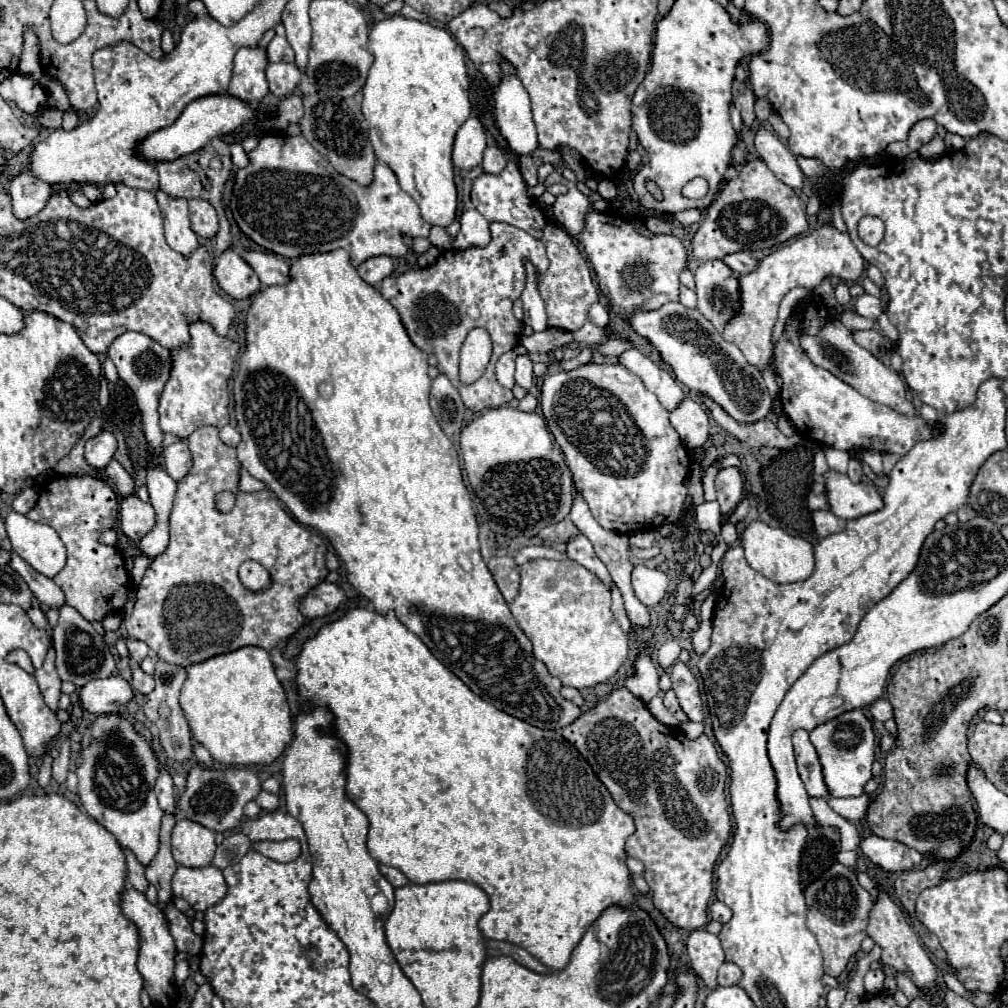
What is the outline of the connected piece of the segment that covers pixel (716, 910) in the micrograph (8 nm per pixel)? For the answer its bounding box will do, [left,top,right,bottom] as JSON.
[709,901,733,923]

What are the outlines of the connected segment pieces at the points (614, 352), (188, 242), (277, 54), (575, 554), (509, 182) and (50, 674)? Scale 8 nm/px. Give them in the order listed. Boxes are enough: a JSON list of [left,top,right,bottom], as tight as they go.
[[599,335,631,357],[155,189,199,255],[267,35,293,63],[567,535,613,589],[471,161,545,237],[35,647,61,713]]

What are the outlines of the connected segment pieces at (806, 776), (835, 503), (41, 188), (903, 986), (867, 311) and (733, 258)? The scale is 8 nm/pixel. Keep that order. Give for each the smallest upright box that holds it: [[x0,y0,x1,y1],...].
[[793,729,829,797],[823,471,883,519],[9,171,51,219],[897,973,919,999],[855,293,883,319],[723,251,757,275]]

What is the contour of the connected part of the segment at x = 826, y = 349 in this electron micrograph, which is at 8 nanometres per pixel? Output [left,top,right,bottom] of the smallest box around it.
[801,319,917,417]

